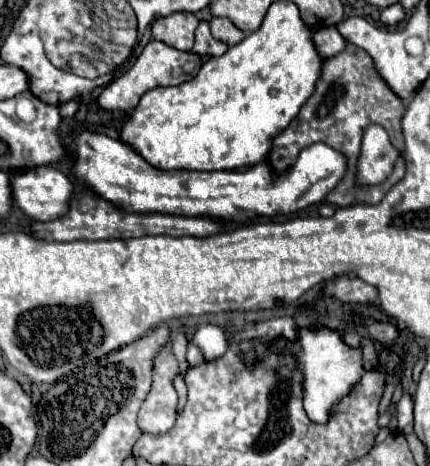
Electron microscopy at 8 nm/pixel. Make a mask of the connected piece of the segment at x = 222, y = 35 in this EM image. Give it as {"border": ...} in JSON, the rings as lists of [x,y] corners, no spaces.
{"border":[[[213,18],[211,20],[211,32],[217,40],[225,42],[227,46],[233,46],[245,38],[245,34],[227,18]]]}

